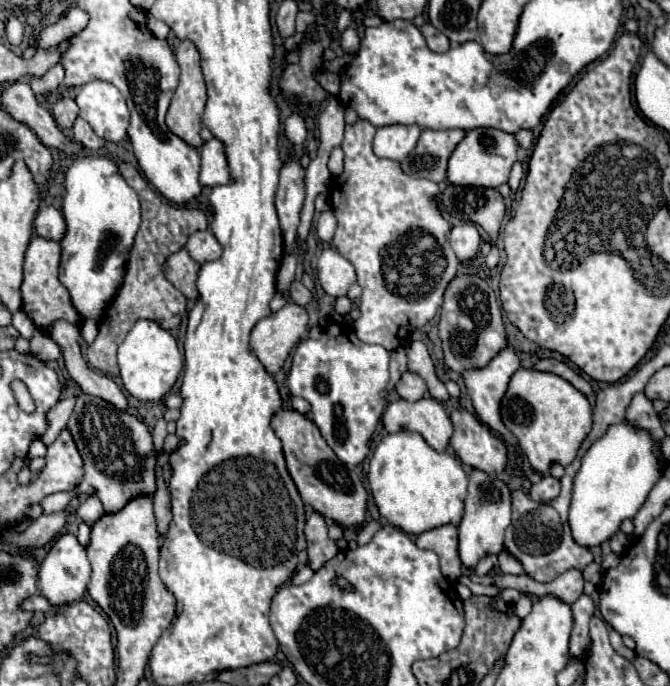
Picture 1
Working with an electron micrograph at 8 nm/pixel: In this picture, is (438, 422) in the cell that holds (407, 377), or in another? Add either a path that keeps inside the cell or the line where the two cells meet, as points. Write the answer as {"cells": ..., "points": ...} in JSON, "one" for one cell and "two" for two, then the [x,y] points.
{"cells":"two","points":[[396,397],[403,398],[408,402],[417,402],[418,400],[421,400],[423,397],[428,396]]}

